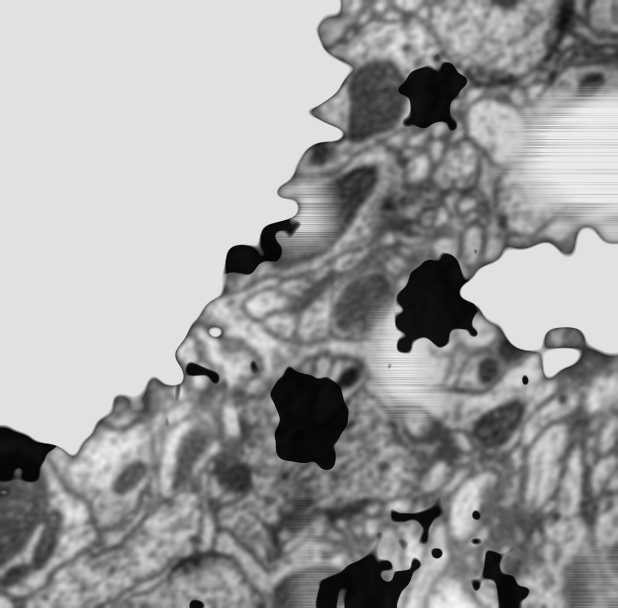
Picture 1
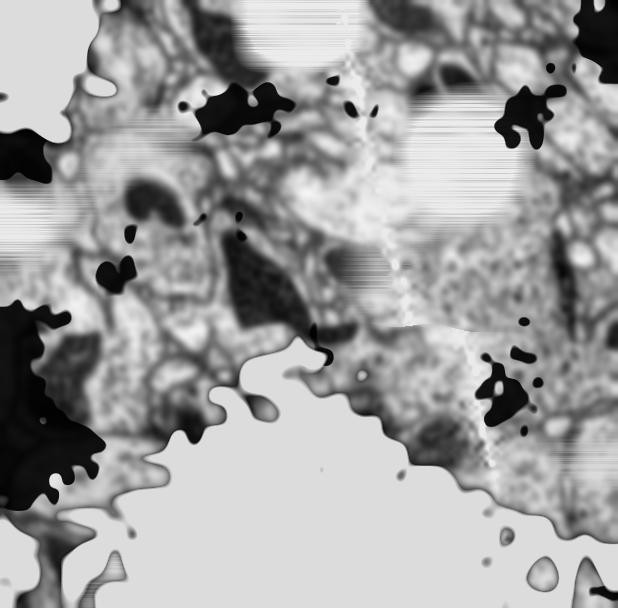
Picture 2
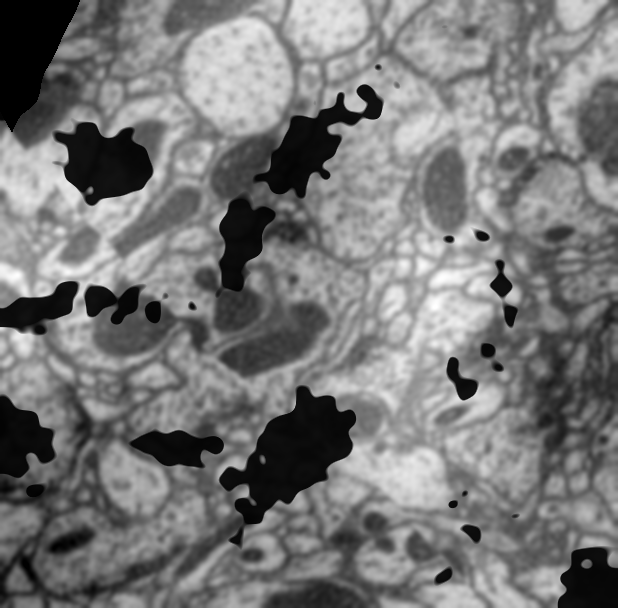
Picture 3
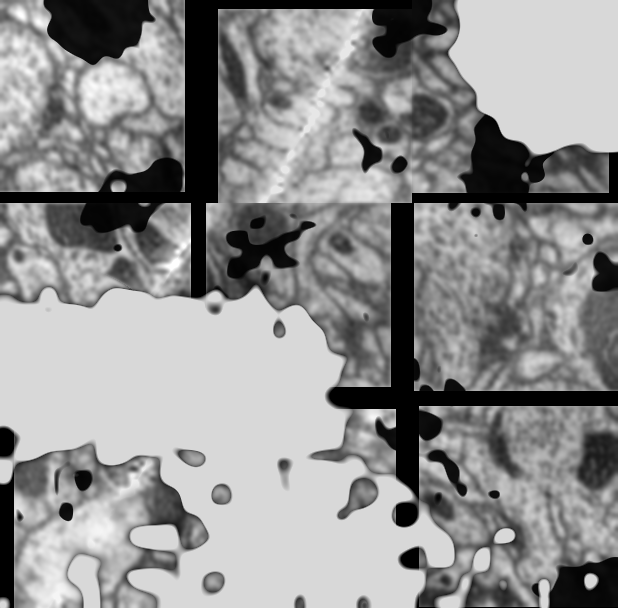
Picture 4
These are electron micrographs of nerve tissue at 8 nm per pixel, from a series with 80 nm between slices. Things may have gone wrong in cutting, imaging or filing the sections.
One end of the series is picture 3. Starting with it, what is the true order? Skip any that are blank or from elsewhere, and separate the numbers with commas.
3, 4, 1, 2

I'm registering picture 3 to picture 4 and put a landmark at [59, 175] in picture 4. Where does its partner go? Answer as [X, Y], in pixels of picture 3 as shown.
[95, 365]

